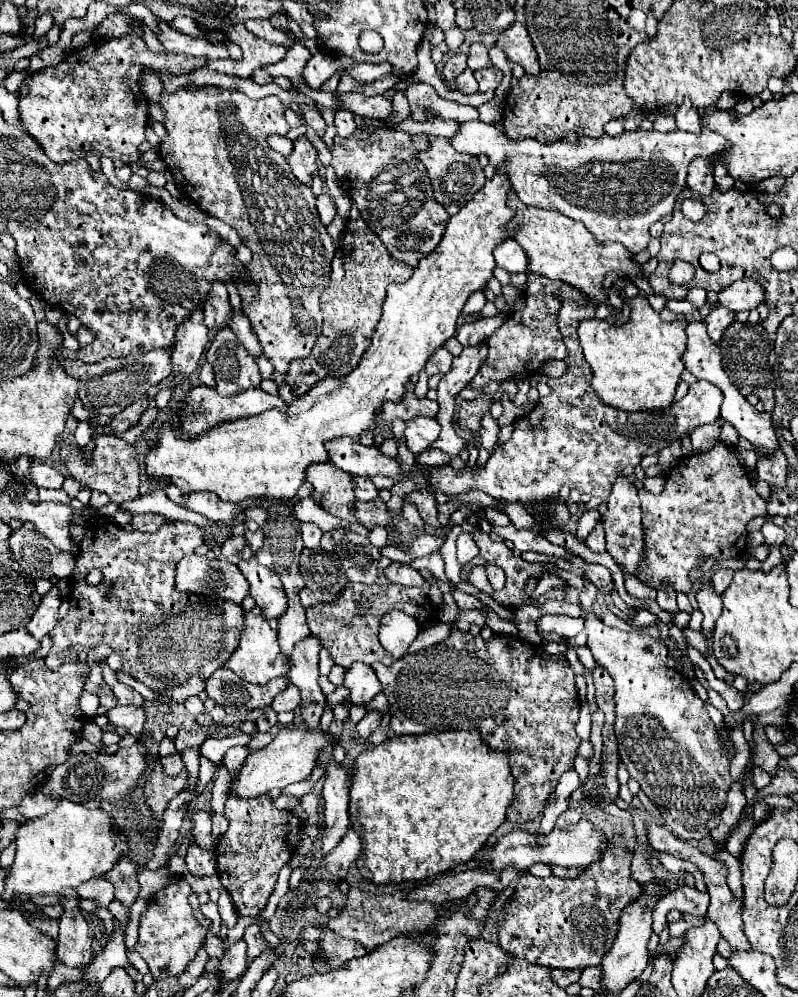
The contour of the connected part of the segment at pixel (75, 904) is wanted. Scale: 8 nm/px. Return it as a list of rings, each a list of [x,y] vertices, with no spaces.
[[[79,895],[61,897],[61,905],[65,913],[59,917],[59,961],[69,967],[87,965],[91,961],[91,945],[95,939],[95,931],[89,927],[87,917],[79,909]]]

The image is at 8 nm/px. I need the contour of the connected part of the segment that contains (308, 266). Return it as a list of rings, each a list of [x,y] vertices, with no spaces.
[[[179,87],[175,93],[163,89],[159,107],[165,113],[163,125],[167,129],[167,135],[159,145],[159,159],[173,173],[187,197],[191,197],[205,213],[235,227],[243,243],[253,251],[253,261],[247,265],[247,271],[257,283],[257,289],[245,287],[239,281],[237,291],[241,295],[243,313],[249,317],[253,331],[261,341],[265,357],[273,361],[277,369],[275,377],[281,385],[291,361],[307,357],[321,333],[323,317],[319,297],[329,283],[331,259],[335,255],[335,243],[327,233],[327,227],[319,221],[313,191],[295,179],[285,157],[271,151],[265,141],[271,133],[287,135],[289,125],[285,121],[285,107],[279,97],[249,99],[239,91],[223,91],[219,87]]]

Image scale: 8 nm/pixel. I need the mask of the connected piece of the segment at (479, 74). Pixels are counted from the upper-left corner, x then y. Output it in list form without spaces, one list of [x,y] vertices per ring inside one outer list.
[[[489,67],[489,69],[477,69],[475,71],[475,79],[479,83],[479,91],[481,93],[487,93],[487,91],[495,91],[497,85],[501,83],[501,77],[503,73],[495,67]]]

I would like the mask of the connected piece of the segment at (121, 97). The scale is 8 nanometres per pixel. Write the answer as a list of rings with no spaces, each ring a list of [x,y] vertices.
[[[123,35],[117,39],[93,39],[81,51],[69,53],[59,65],[41,69],[27,79],[29,95],[19,101],[19,117],[27,127],[27,133],[35,137],[35,141],[45,149],[47,157],[55,163],[67,163],[85,159],[87,153],[97,153],[101,157],[119,159],[121,163],[131,163],[139,157],[139,145],[147,139],[145,127],[149,123],[149,107],[147,101],[137,97],[139,77],[144,72],[187,73],[203,67],[203,59],[193,59],[189,55],[173,55],[173,53],[151,53],[145,41],[137,35]]]

